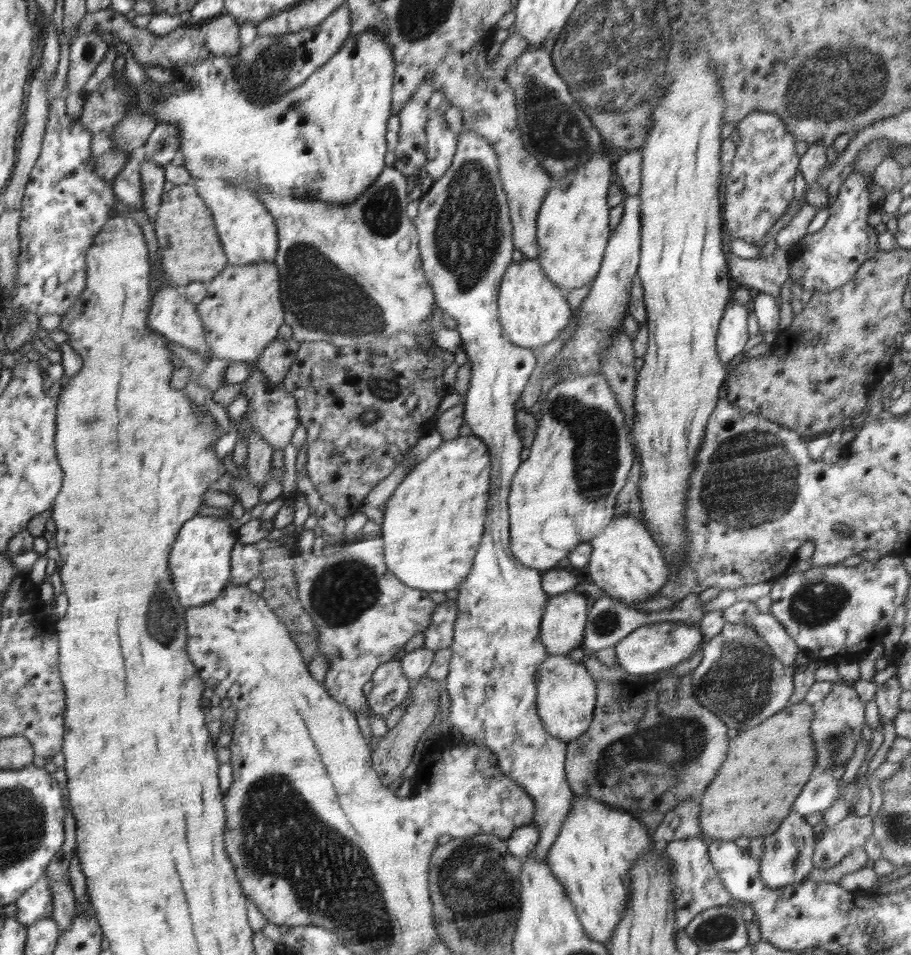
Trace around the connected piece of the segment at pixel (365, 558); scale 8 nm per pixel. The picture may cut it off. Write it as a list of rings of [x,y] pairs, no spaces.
[[[379,535],[360,537],[352,542],[342,542],[338,551],[328,549],[326,554],[302,555],[297,545],[293,546],[295,561],[295,577],[297,598],[301,606],[316,625],[318,636],[318,652],[327,658],[328,668],[324,686],[328,694],[340,704],[353,710],[360,710],[366,704],[366,696],[362,688],[372,680],[372,675],[380,665],[394,659],[406,642],[417,632],[430,627],[430,619],[434,613],[435,602],[429,592],[406,586],[388,570],[384,562],[384,542]]]

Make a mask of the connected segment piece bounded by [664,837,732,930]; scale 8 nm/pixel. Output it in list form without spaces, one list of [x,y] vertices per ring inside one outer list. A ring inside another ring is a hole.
[[[692,837],[679,841],[669,842],[664,847],[664,853],[668,855],[672,863],[672,879],[674,879],[674,915],[676,915],[677,930],[685,926],[699,912],[704,912],[712,907],[722,907],[732,902],[730,892],[724,888],[718,872],[710,860],[707,850],[708,840],[700,837]]]

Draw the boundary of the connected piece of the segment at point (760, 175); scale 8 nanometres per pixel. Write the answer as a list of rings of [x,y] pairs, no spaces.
[[[752,112],[740,123],[736,124],[741,140],[736,147],[733,158],[732,171],[723,181],[724,208],[721,207],[721,216],[731,236],[740,237],[744,241],[758,246],[764,235],[770,232],[774,223],[786,212],[790,201],[794,198],[795,176],[799,171],[801,156],[796,153],[796,142],[792,133],[787,132],[784,122],[776,114],[768,112]]]

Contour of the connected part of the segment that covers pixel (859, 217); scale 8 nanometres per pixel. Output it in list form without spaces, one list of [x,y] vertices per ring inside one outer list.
[[[851,173],[839,188],[836,201],[829,205],[830,215],[824,227],[814,233],[807,233],[790,250],[788,260],[788,276],[793,282],[799,282],[803,290],[814,293],[840,288],[849,282],[852,276],[861,268],[861,264],[870,260],[879,251],[877,247],[877,232],[873,219],[868,218],[870,208],[876,207],[870,201],[870,186],[875,184],[873,175]]]

